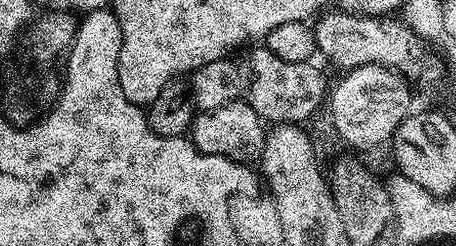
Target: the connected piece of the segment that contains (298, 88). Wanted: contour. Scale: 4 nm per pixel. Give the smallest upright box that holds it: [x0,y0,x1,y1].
[191,47,327,123]

